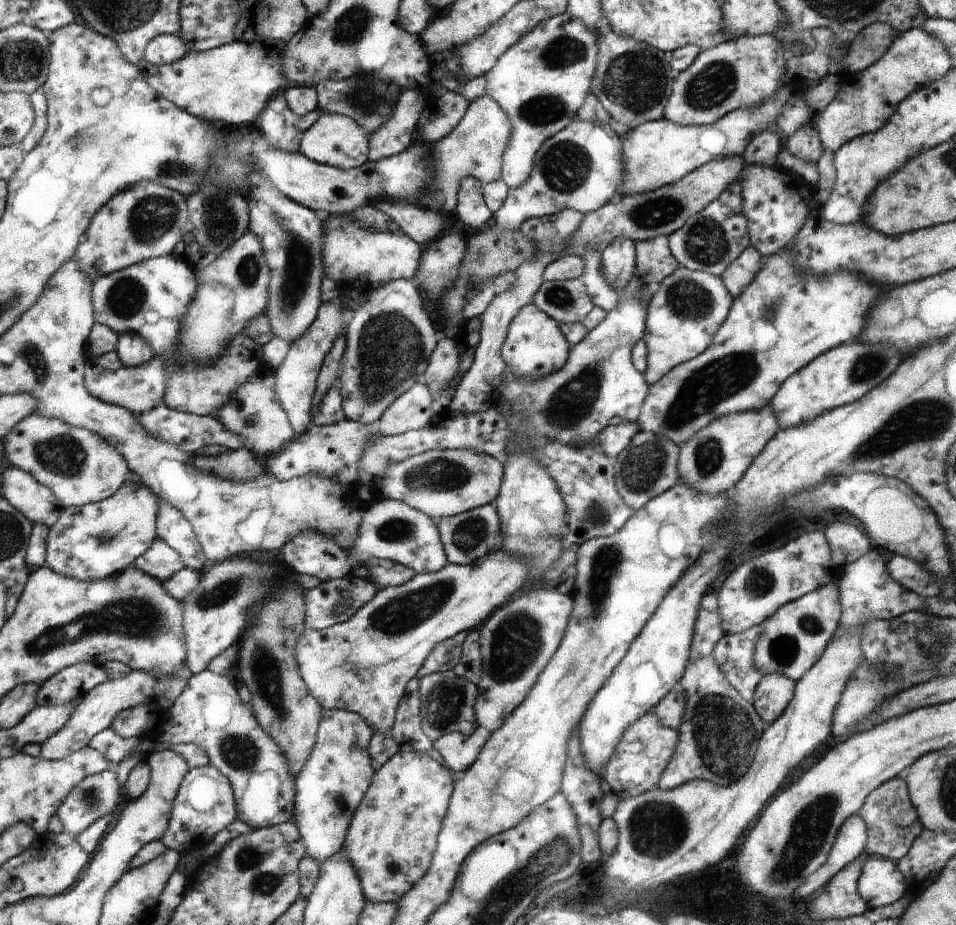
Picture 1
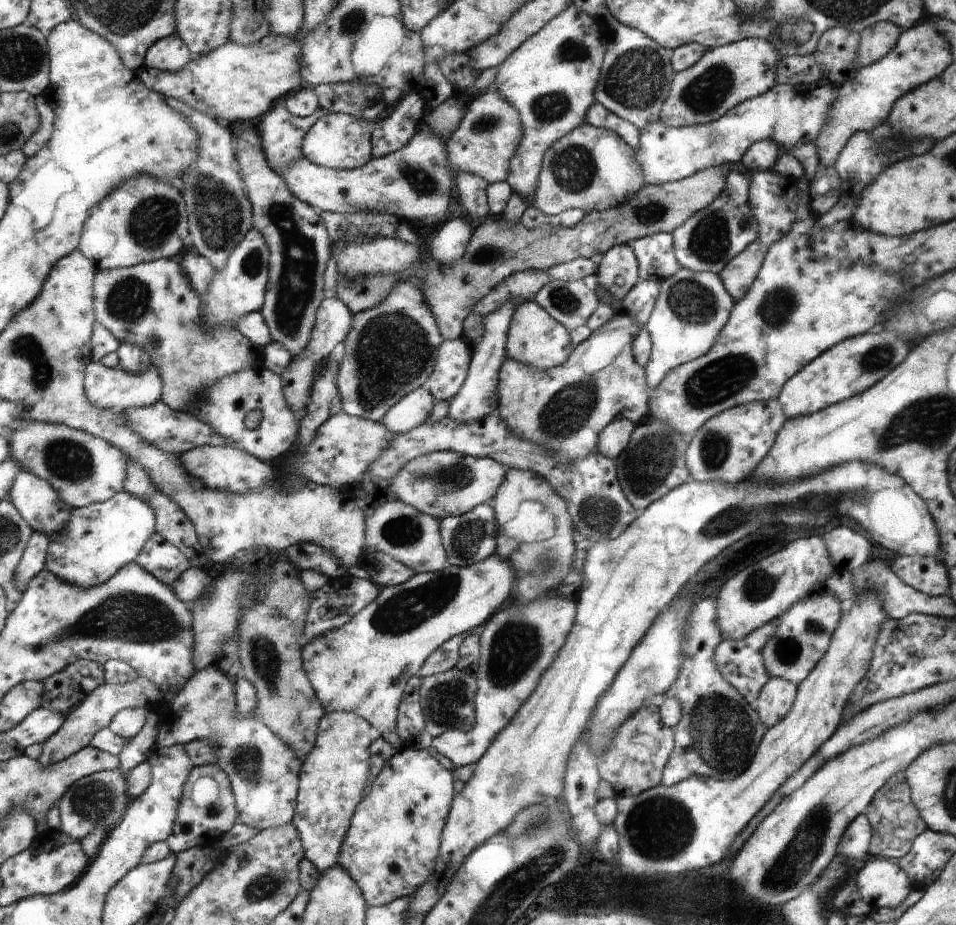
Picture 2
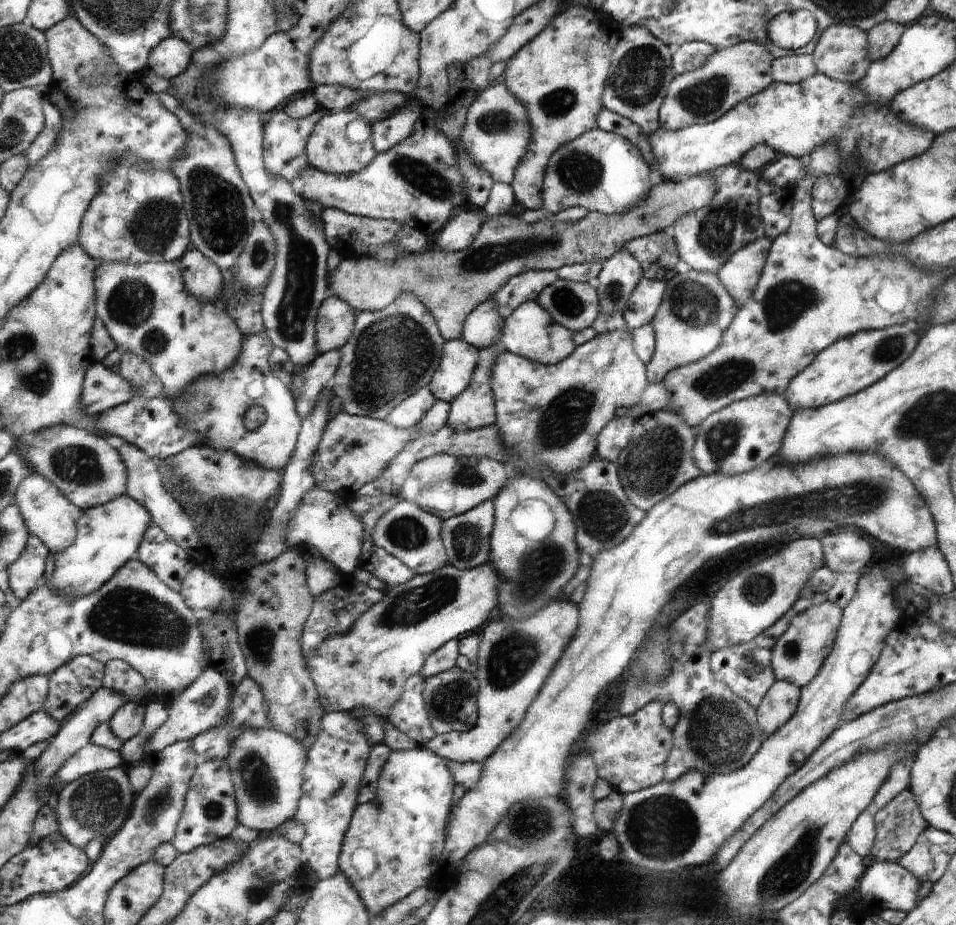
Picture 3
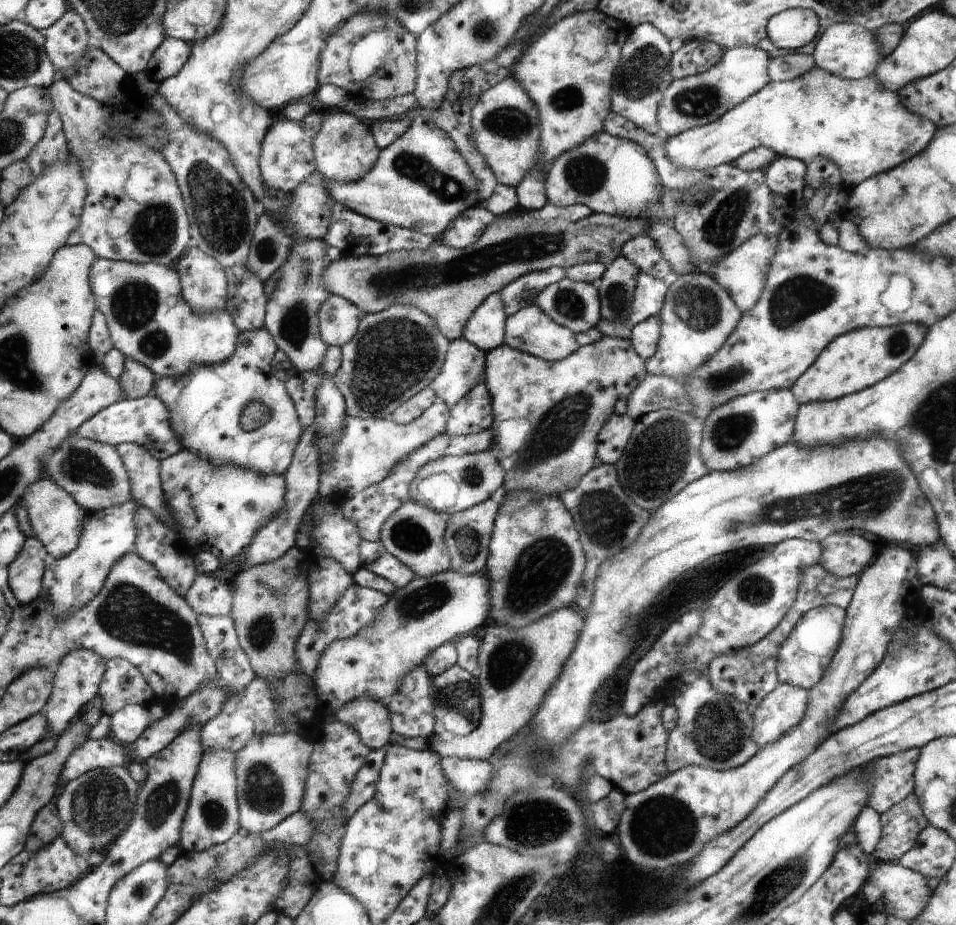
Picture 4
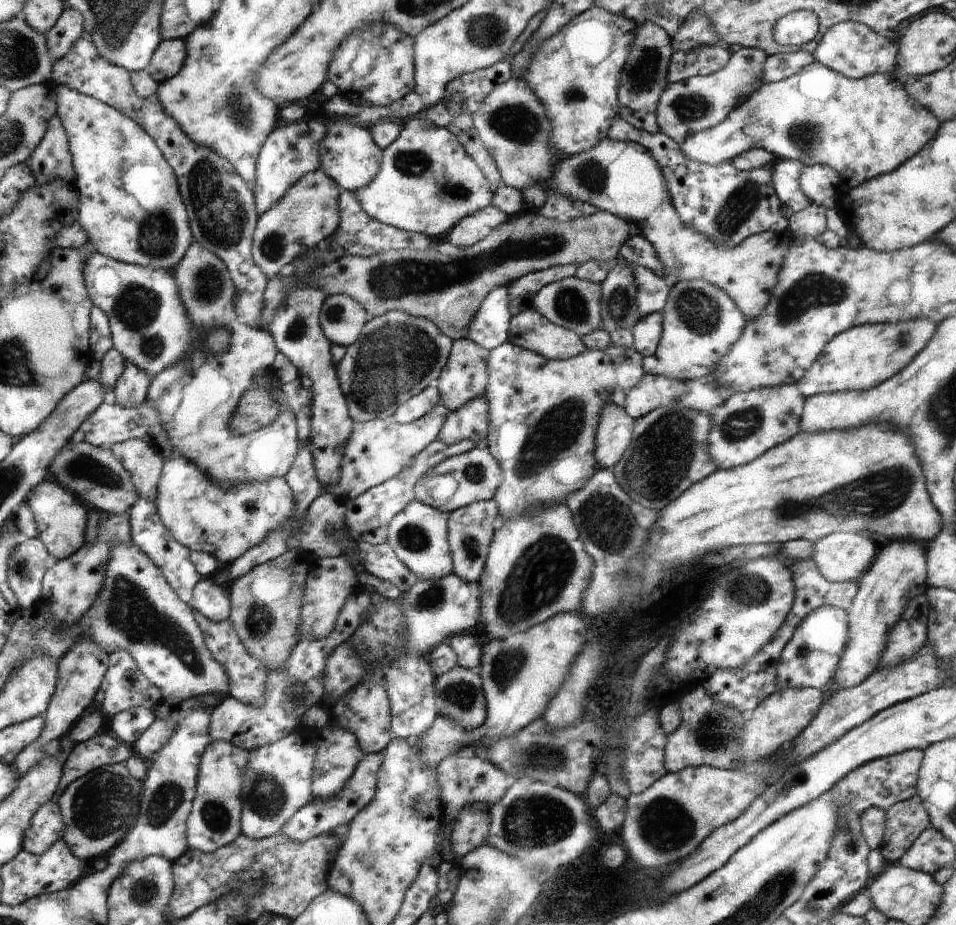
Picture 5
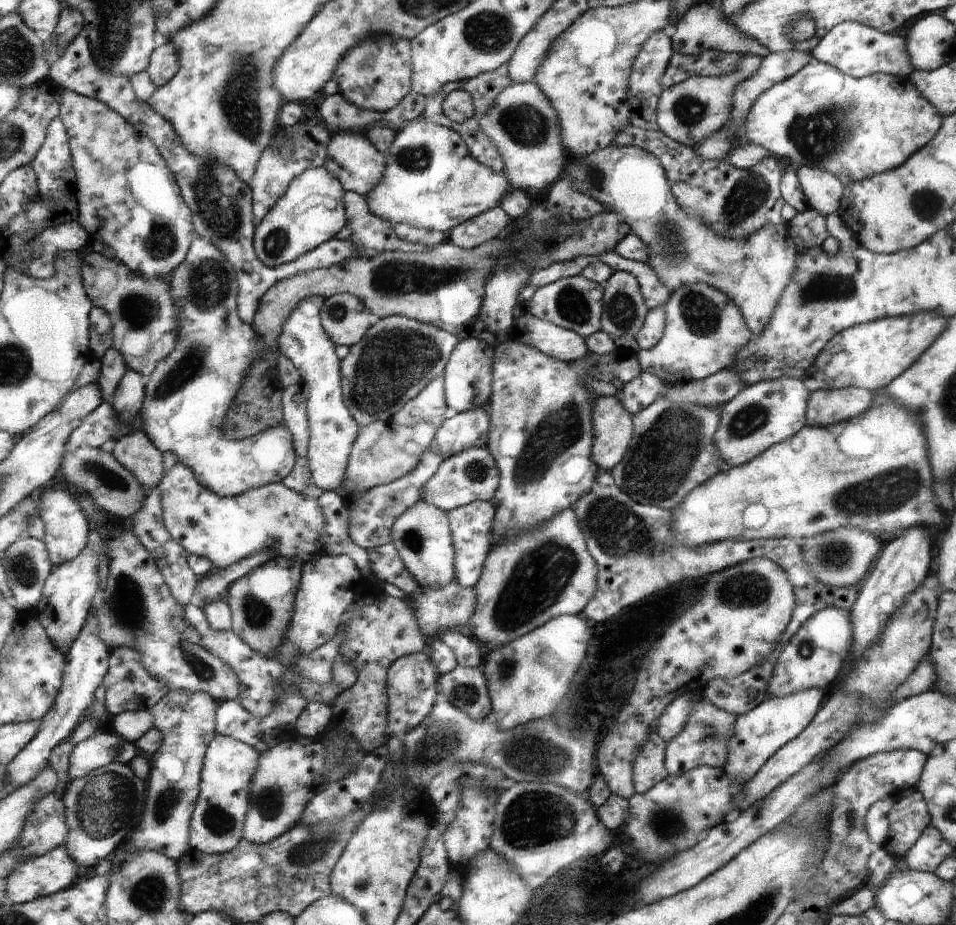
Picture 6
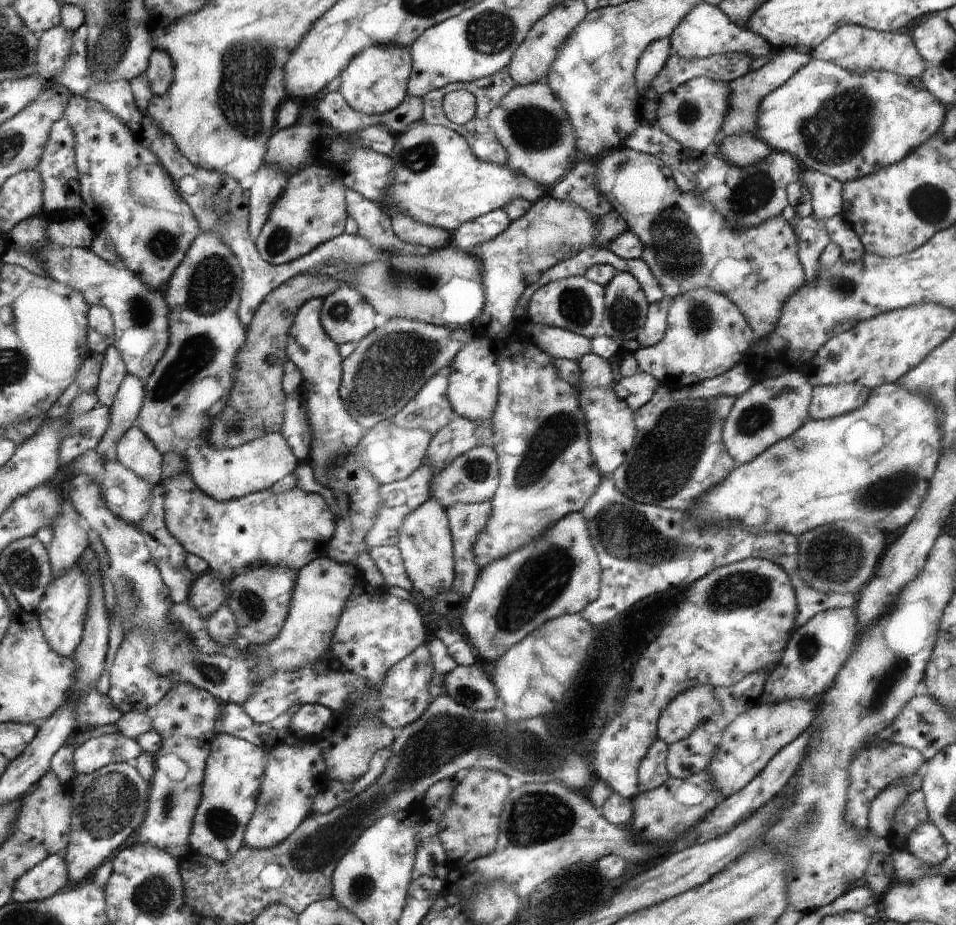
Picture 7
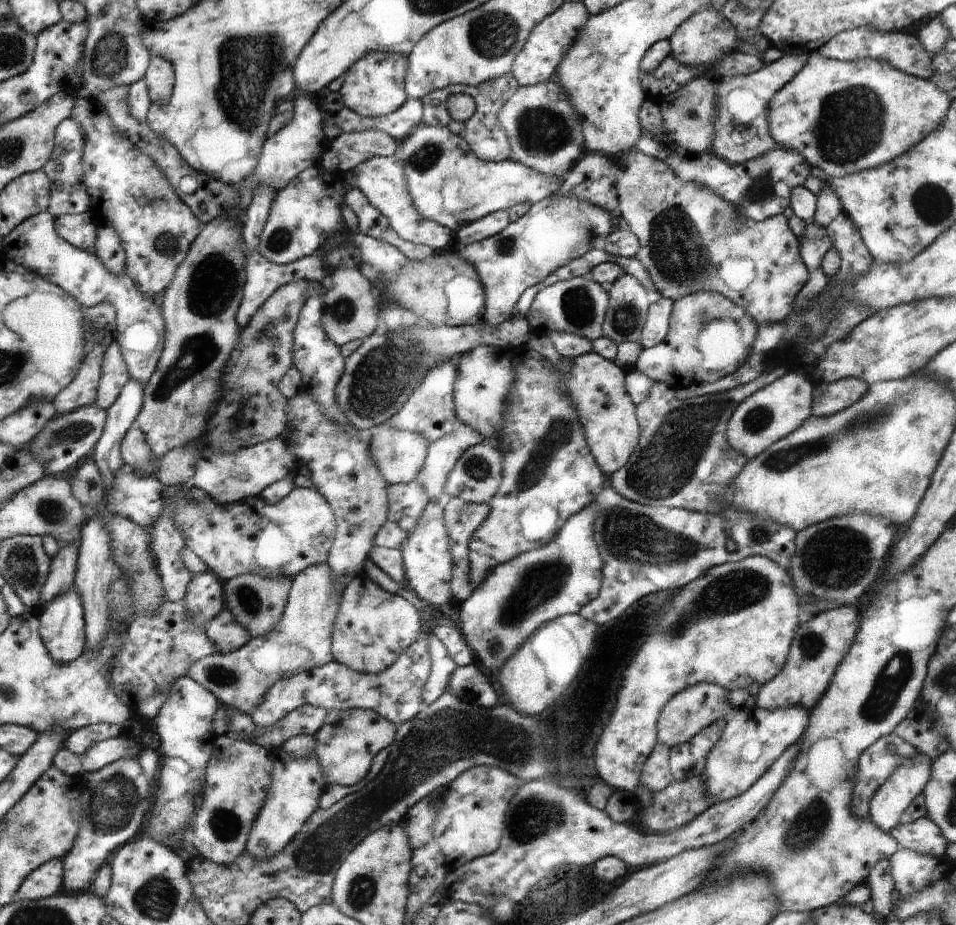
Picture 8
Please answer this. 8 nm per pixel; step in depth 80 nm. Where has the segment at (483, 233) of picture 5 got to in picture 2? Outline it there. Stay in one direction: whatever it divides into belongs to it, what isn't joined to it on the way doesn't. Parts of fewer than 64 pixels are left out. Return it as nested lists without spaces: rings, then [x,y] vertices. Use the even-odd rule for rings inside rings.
[[[457,216],[435,229],[435,237],[430,244],[430,258],[449,265],[467,252],[466,246],[471,242],[470,236],[475,230],[464,217]]]

